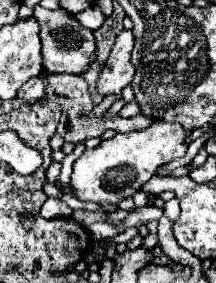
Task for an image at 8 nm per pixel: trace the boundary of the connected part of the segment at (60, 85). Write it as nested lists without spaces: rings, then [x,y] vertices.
[[[45,75],[45,81],[47,81],[47,87],[45,87],[45,97],[47,99],[55,99],[61,109],[63,109],[63,115],[61,115],[61,121],[59,121],[59,127],[57,127],[57,133],[67,141],[67,143],[81,143],[89,137],[99,137],[103,131],[107,129],[113,129],[113,131],[121,131],[121,133],[127,133],[127,131],[139,131],[139,129],[145,129],[149,123],[153,123],[153,119],[149,119],[147,115],[133,115],[133,117],[121,117],[121,115],[93,115],[93,109],[95,109],[95,103],[91,101],[91,95],[89,95],[89,87],[87,87],[87,81],[79,75]]]

